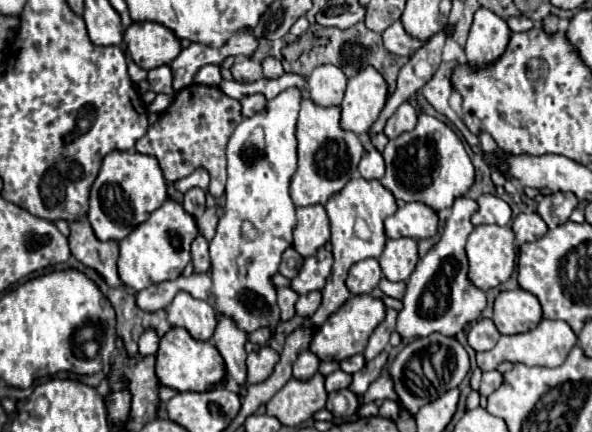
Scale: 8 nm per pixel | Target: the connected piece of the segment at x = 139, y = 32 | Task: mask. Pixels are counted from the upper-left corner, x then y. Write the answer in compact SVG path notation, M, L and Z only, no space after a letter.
M131 23L125 29L127 51L145 71L169 65L181 51L181 43L171 29L161 23Z

